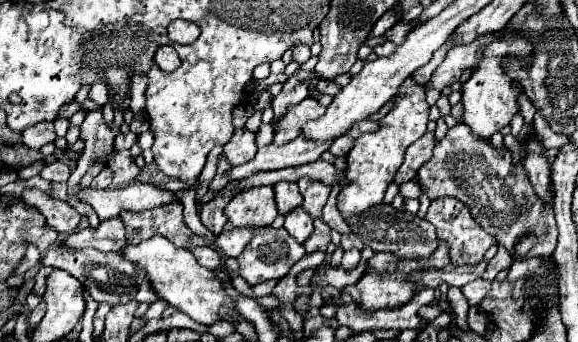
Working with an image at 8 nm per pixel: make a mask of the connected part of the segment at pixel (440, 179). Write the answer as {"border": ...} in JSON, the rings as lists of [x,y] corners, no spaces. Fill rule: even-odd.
{"border":[[[456,124],[448,130],[442,142],[434,146],[434,156],[428,164],[424,164],[418,172],[418,180],[430,200],[452,196],[460,202],[464,202],[474,220],[496,238],[498,246],[504,246],[510,256],[514,258],[514,242],[522,238],[522,234],[534,234],[538,242],[534,244],[534,250],[526,254],[530,256],[552,256],[558,228],[554,220],[552,206],[546,206],[546,202],[538,202],[538,196],[534,194],[534,188],[530,186],[530,180],[526,178],[526,170],[522,170],[522,150],[520,160],[512,162],[512,152],[508,148],[494,148],[492,142],[482,142],[482,138],[474,138],[470,134],[470,128],[466,124]]]}

